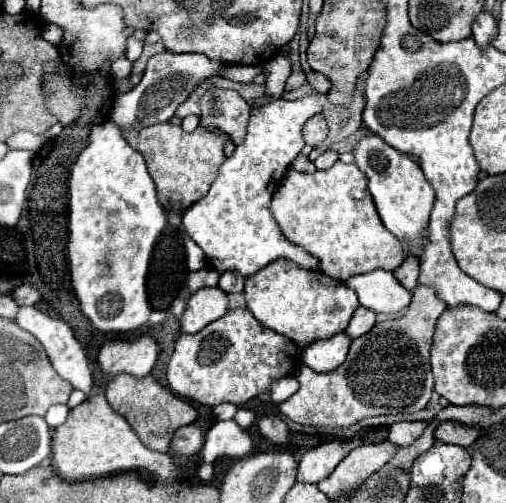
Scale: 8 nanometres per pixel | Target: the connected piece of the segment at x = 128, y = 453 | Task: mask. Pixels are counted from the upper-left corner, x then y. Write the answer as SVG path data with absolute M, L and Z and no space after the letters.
M94 394L80 406L72 408L68 420L54 430L52 468L60 478L68 482L80 482L124 472L146 474L152 482L158 484L168 484L182 478L182 470L178 464L174 464L172 456L146 448L136 436L136 432L130 428L126 418L112 410L104 394Z

